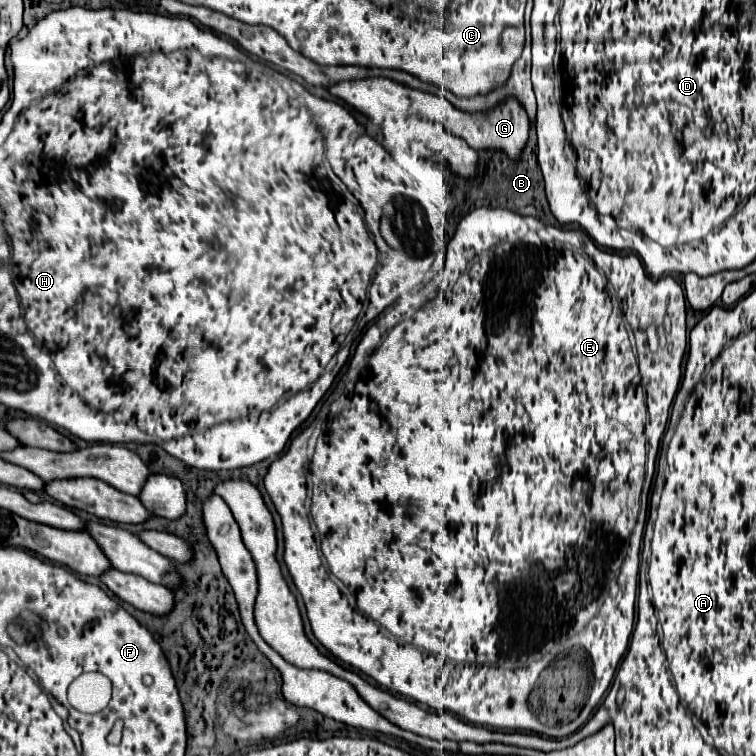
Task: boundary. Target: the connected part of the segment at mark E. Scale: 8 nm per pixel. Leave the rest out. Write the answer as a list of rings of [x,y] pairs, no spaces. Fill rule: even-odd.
[[[481,207],[481,208],[477,208],[477,209],[475,209],[475,210],[472,210],[472,212],[470,212],[470,214],[468,214],[468,216],[464,216],[464,218],[462,218],[462,220],[460,220],[460,224],[458,224],[458,228],[456,228],[456,234],[454,234],[454,238],[450,238],[450,240],[449,240],[449,241],[448,241],[448,243],[447,243],[447,248],[446,248],[446,261],[445,261],[445,267],[444,267],[444,272],[442,272],[442,274],[440,274],[440,276],[436,276],[436,278],[434,278],[434,280],[432,280],[432,282],[430,282],[430,284],[428,284],[428,286],[426,286],[426,288],[424,288],[424,290],[422,290],[422,292],[420,292],[420,296],[418,296],[418,299],[417,299],[417,298],[415,298],[415,296],[413,296],[413,297],[411,297],[411,298],[404,298],[404,297],[403,297],[403,298],[402,298],[402,297],[401,297],[401,298],[399,298],[399,300],[398,300],[398,301],[397,301],[397,302],[396,302],[396,303],[395,303],[395,304],[394,304],[394,305],[392,305],[392,306],[389,306],[389,307],[388,307],[388,308],[386,308],[386,309],[385,309],[385,310],[384,310],[384,312],[383,312],[383,313],[382,313],[382,314],[381,314],[381,315],[380,315],[380,316],[379,316],[379,318],[378,318],[378,320],[376,320],[376,321],[374,321],[374,322],[373,322],[373,324],[372,324],[372,325],[371,325],[371,326],[370,326],[370,328],[368,328],[368,332],[366,332],[366,334],[364,334],[364,338],[362,338],[362,340],[360,340],[360,344],[358,344],[358,350],[356,350],[356,356],[354,356],[354,362],[352,362],[352,368],[354,368],[354,374],[352,374],[352,380],[350,380],[350,382],[348,382],[348,384],[346,384],[346,390],[344,390],[344,394],[342,394],[342,396],[340,396],[340,398],[338,398],[338,400],[336,400],[336,402],[332,402],[332,406],[330,406],[330,410],[328,410],[328,418],[326,418],[326,422],[324,422],[324,424],[322,424],[322,423],[321,423],[321,421],[320,421],[320,420],[318,420],[318,421],[314,421],[314,422],[313,422],[313,423],[311,423],[311,424],[310,424],[310,425],[309,425],[309,426],[308,426],[308,427],[307,427],[307,428],[306,428],[306,429],[304,429],[304,430],[303,430],[303,431],[302,431],[302,432],[300,432],[300,433],[299,433],[299,434],[298,434],[298,436],[296,436],[296,438],[294,438],[294,440],[292,440],[292,444],[290,444],[290,448],[288,448],[288,452],[286,452],[286,454],[282,454],[282,456],[280,456],[280,458],[278,458],[278,460],[274,460],[274,462],[272,462],[272,464],[270,464],[270,468],[268,468],[268,474],[266,474],[266,478],[264,478],[264,486],[266,486],[266,490],[268,490],[268,494],[270,494],[270,498],[272,498],[272,502],[274,502],[274,506],[276,506],[276,510],[278,510],[278,514],[280,514],[280,518],[281,518],[281,521],[282,521],[282,528],[283,528],[283,534],[284,534],[284,542],[285,542],[285,544],[284,544],[284,562],[285,562],[285,564],[286,564],[286,567],[287,567],[287,569],[288,569],[288,572],[289,572],[289,575],[290,575],[290,577],[291,577],[291,579],[292,579],[292,580],[294,580],[294,584],[295,584],[295,586],[296,586],[296,588],[298,588],[298,592],[300,592],[300,594],[301,594],[301,596],[302,596],[302,598],[303,598],[303,600],[304,600],[304,604],[305,604],[305,606],[306,606],[306,611],[307,611],[307,617],[308,617],[308,620],[309,620],[309,622],[310,622],[310,626],[311,626],[311,629],[312,629],[312,632],[314,632],[314,636],[316,636],[316,638],[318,638],[318,640],[320,640],[320,644],[322,644],[322,646],[324,646],[324,648],[328,648],[328,650],[330,650],[330,652],[332,652],[332,654],[334,654],[334,656],[338,656],[338,658],[340,658],[340,660],[342,660],[342,662],[346,662],[346,664],[350,664],[350,666],[354,666],[354,668],[358,668],[358,670],[362,670],[362,672],[364,672],[364,674],[366,674],[366,676],[370,676],[370,678],[374,678],[374,680],[376,680],[376,682],[378,682],[378,684],[380,684],[380,687],[382,687],[382,688],[388,688],[388,690],[392,690],[392,692],[394,692],[394,693],[397,693],[397,694],[401,694],[401,695],[402,695],[402,696],[403,696],[403,697],[404,697],[404,698],[406,698],[406,699],[409,699],[409,700],[411,700],[411,701],[414,701],[414,702],[417,702],[417,703],[420,703],[420,704],[422,704],[422,705],[423,705],[423,706],[425,706],[425,707],[427,707],[427,708],[429,708],[429,709],[431,709],[431,708],[432,708],[432,709],[433,709],[433,710],[438,710],[438,712],[452,712],[452,714],[456,714],[456,716],[458,716],[458,718],[462,718],[462,720],[466,720],[466,722],[470,722],[470,724],[476,724],[476,726],[486,726],[486,728],[494,728],[494,730],[532,730],[532,732],[538,732],[538,734],[540,734],[540,736],[550,736],[550,738],[564,738],[564,736],[570,736],[570,730],[566,730],[566,728],[560,728],[560,727],[561,727],[561,726],[562,726],[562,725],[564,725],[564,726],[565,726],[565,725],[568,725],[568,724],[569,724],[569,723],[570,723],[570,722],[571,722],[571,721],[573,721],[573,720],[574,720],[574,719],[576,719],[576,718],[577,718],[577,717],[578,717],[578,714],[580,714],[580,712],[581,712],[581,710],[582,710],[582,708],[584,708],[584,706],[586,706],[586,708],[584,708],[584,712],[586,712],[586,714],[592,714],[592,710],[594,710],[594,708],[596,708],[596,706],[598,706],[598,702],[600,702],[600,700],[602,700],[602,699],[603,699],[603,697],[604,697],[604,694],[605,694],[605,692],[606,692],[606,690],[608,690],[608,687],[609,687],[609,686],[610,686],[610,684],[612,684],[612,678],[614,678],[614,674],[616,674],[616,668],[618,668],[618,664],[620,664],[620,660],[622,660],[622,656],[624,656],[624,652],[626,652],[626,648],[628,648],[628,642],[630,642],[630,638],[631,638],[631,636],[632,636],[632,633],[633,633],[633,630],[634,630],[634,624],[635,624],[635,603],[636,603],[636,598],[637,598],[637,590],[638,590],[638,570],[639,570],[639,565],[640,565],[640,552],[641,552],[641,545],[642,545],[642,542],[643,542],[643,534],[644,534],[644,528],[645,528],[645,523],[646,523],[646,519],[647,519],[647,513],[648,513],[648,505],[649,505],[649,495],[650,495],[650,492],[651,492],[651,488],[652,488],[652,484],[653,484],[653,480],[654,480],[654,476],[655,476],[655,471],[656,471],[656,463],[657,463],[657,458],[658,458],[658,453],[659,453],[659,449],[660,449],[660,443],[661,443],[661,438],[662,438],[662,435],[663,435],[663,433],[664,433],[664,430],[666,430],[666,424],[667,424],[667,422],[668,422],[668,416],[669,416],[669,414],[670,414],[670,408],[671,408],[671,406],[672,406],[672,403],[673,403],[673,400],[674,400],[674,398],[675,398],[675,396],[676,396],[676,393],[677,393],[677,391],[678,391],[678,389],[679,389],[679,386],[680,386],[680,383],[681,383],[681,378],[682,378],[682,377],[681,377],[681,376],[682,376],[682,367],[681,367],[681,365],[682,365],[682,362],[683,362],[683,360],[685,360],[685,359],[684,359],[684,358],[685,358],[685,356],[686,356],[686,353],[685,353],[685,352],[686,352],[686,348],[688,348],[688,338],[686,338],[686,334],[688,334],[688,332],[686,332],[686,300],[684,300],[684,290],[682,290],[682,286],[680,286],[680,284],[678,284],[678,282],[676,282],[676,280],[674,280],[674,278],[670,278],[670,276],[666,276],[666,278],[660,278],[660,280],[650,280],[650,276],[648,276],[648,274],[646,274],[646,270],[644,270],[644,266],[642,266],[642,264],[640,264],[640,258],[638,258],[638,256],[636,256],[636,254],[626,254],[626,256],[622,256],[622,254],[616,254],[616,252],[608,252],[608,250],[602,250],[602,248],[598,248],[598,246],[596,246],[596,244],[594,244],[594,242],[592,242],[592,240],[590,240],[590,238],[588,238],[588,236],[586,236],[586,232],[582,232],[582,230],[560,230],[560,228],[554,228],[554,226],[544,226],[544,224],[542,224],[542,222],[540,222],[540,220],[538,220],[538,218],[532,218],[532,216],[520,216],[520,214],[514,214],[514,212],[510,212],[510,210],[506,210],[506,209],[503,209],[503,208],[488,208],[488,207]],[[610,268],[612,268],[612,288],[614,288],[614,294],[612,294],[612,300],[610,300],[610,282],[608,282],[608,276],[610,276]],[[308,472],[310,472],[310,478],[312,478],[312,504],[310,504],[310,514],[312,514],[312,520],[314,520],[314,524],[316,524],[316,528],[318,528],[318,532],[320,532],[320,548],[322,548],[322,554],[324,554],[324,558],[326,558],[326,562],[328,562],[328,568],[330,568],[330,572],[332,572],[332,574],[331,574],[331,573],[329,573],[329,572],[328,572],[328,570],[326,570],[326,568],[325,568],[325,567],[324,567],[324,566],[322,566],[322,558],[320,558],[320,556],[318,556],[318,551],[319,551],[319,547],[318,547],[318,544],[319,544],[319,541],[318,541],[318,539],[316,539],[316,537],[314,537],[314,532],[312,532],[312,528],[310,528],[310,524],[311,524],[311,523],[310,523],[310,521],[311,521],[311,518],[310,518],[310,516],[309,516],[309,515],[308,515],[308,512],[307,512],[307,510],[306,510],[306,506],[304,506],[304,504],[306,504],[306,499],[307,499],[307,496],[308,496],[308,495],[307,495],[307,494],[306,494],[306,488],[307,488],[307,480],[306,480],[306,476],[307,476],[307,474],[308,474]],[[366,616],[370,616],[370,618],[372,618],[372,620],[376,620],[376,622],[366,622]],[[574,616],[592,616],[592,618],[594,618],[594,620],[588,620],[588,624],[586,624],[586,628],[582,628],[582,632],[578,632],[578,636],[576,636],[576,646],[578,646],[578,644],[582,644],[582,648],[586,648],[586,652],[590,652],[590,658],[592,658],[592,666],[594,666],[594,660],[604,660],[604,666],[600,666],[600,664],[598,664],[598,666],[594,666],[594,688],[590,688],[590,700],[588,700],[588,702],[586,702],[586,696],[584,696],[584,694],[582,694],[582,686],[586,686],[586,684],[588,684],[588,674],[590,674],[590,672],[592,672],[592,668],[590,668],[590,662],[588,662],[588,654],[586,654],[586,652],[584,652],[584,650],[582,650],[582,648],[574,648],[574,650],[570,650],[570,652],[568,652],[568,654],[566,654],[566,656],[562,656],[562,658],[558,658],[558,660],[554,660],[554,662],[552,662],[552,664],[550,664],[550,666],[548,666],[548,668],[544,668],[544,664],[542,664],[542,656],[546,656],[546,642],[550,642],[550,632],[562,632],[562,634],[566,634],[566,632],[570,632],[570,630],[568,630],[568,628],[570,628],[570,620],[574,620]]]

